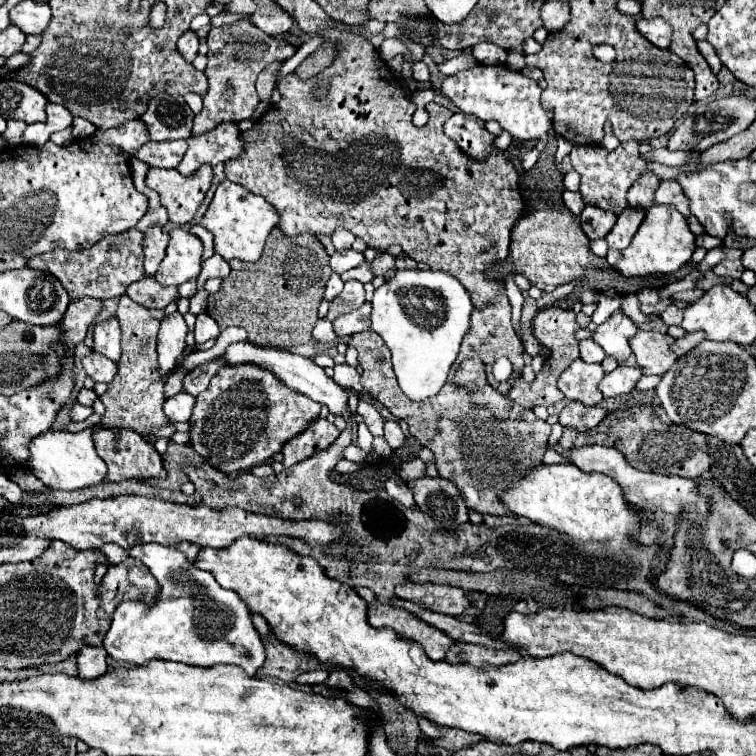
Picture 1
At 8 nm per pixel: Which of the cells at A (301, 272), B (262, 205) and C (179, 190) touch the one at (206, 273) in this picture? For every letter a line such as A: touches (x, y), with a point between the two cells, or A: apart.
A: touches (229, 271)
B: touches (222, 256)
C: apart

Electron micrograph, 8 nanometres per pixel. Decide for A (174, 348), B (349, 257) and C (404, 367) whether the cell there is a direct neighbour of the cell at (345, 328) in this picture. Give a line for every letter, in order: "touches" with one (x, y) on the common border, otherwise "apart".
A: apart
B: apart
C: touches (370, 316)

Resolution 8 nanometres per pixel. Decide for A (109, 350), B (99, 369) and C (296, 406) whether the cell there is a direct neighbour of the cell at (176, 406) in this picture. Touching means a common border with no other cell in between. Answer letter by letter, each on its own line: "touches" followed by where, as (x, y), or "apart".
A: apart
B: apart
C: touches (192, 410)

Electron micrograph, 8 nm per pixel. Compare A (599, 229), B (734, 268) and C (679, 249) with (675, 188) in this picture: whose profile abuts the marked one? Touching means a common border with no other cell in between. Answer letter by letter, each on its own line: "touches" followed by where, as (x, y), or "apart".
A: apart
B: apart
C: touches (672, 205)

